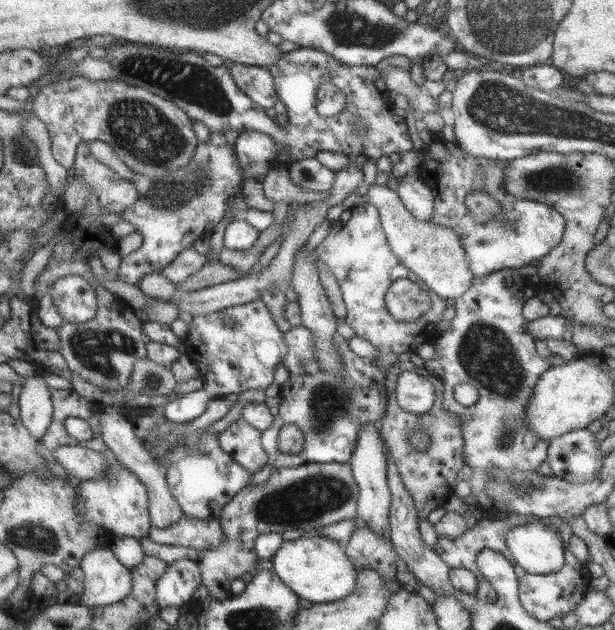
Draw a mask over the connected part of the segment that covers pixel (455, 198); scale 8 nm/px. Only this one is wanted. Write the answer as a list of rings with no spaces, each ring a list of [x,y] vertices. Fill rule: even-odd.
[[[455,140],[432,141],[431,144],[425,145],[424,149],[425,162],[423,161],[419,167],[419,177],[433,189],[436,197],[435,214],[433,214],[431,222],[435,223],[435,225],[441,225],[441,227],[451,227],[455,233],[458,233],[459,237],[461,237],[461,243],[463,243],[463,249],[465,249],[472,275],[475,275],[475,277],[487,277],[493,271],[531,265],[533,261],[549,255],[551,249],[559,245],[566,228],[566,221],[561,212],[546,203],[521,199],[507,192],[503,188],[502,170],[497,167],[497,161],[469,155],[458,147]],[[471,191],[487,191],[491,197],[495,197],[501,203],[503,212],[499,212],[499,214],[495,214],[495,216],[491,216],[491,218],[487,218],[483,222],[475,221],[471,210],[465,204],[465,197]]]

